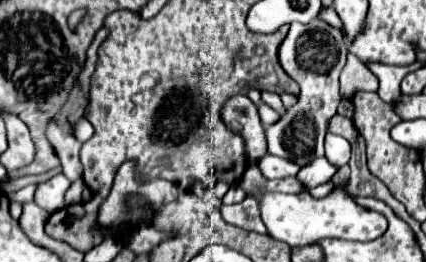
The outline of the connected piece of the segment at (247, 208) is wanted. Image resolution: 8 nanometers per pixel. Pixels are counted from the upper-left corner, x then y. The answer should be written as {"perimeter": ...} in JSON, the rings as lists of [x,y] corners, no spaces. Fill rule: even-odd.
{"perimeter":[[[245,197],[245,201],[241,201],[237,205],[221,205],[221,215],[227,223],[237,225],[241,229],[255,231],[261,235],[267,233],[261,217],[257,213],[257,203],[251,197]]]}

